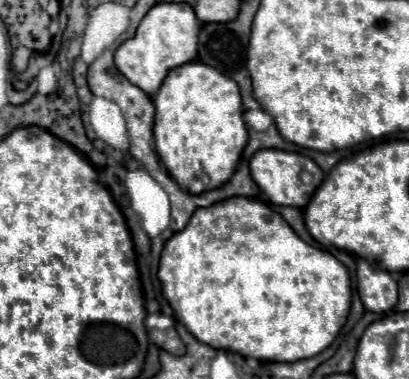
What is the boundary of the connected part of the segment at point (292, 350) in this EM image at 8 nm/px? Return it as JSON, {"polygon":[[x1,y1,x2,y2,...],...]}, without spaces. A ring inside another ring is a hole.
{"polygon":[[230,197,230,199,218,201,210,207,196,209,190,223,182,231,174,233,164,243,164,249,160,255,160,265,158,265,158,281,162,285,162,293,164,293,166,301,174,309,176,319,196,339,200,339,202,343,208,343,214,349,236,351,244,357,254,357,258,361,300,361,300,359,308,359,308,357,318,355,336,339,336,335,342,329,342,325,346,323,346,317,350,311,350,275,348,275,348,269,336,257,332,257,328,251,304,243,292,231,292,227,282,219,280,213,276,213,268,205,264,205,256,199,248,199,248,197]]}

